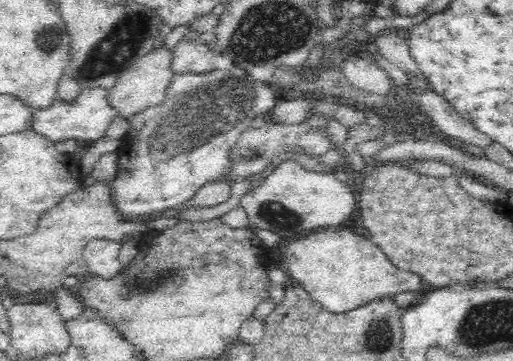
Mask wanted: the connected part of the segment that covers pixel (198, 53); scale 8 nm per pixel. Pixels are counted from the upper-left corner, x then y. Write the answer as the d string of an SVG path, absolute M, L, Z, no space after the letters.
M188 36L172 49L172 66L174 74L185 72L205 73L211 71L212 58L220 55L217 48L209 48L196 36Z

